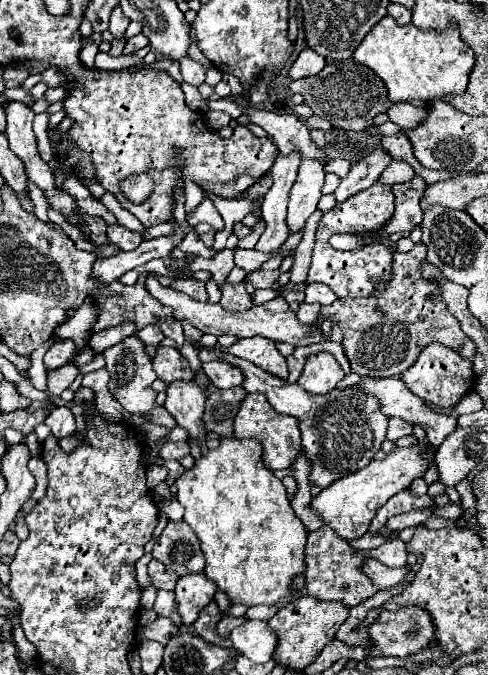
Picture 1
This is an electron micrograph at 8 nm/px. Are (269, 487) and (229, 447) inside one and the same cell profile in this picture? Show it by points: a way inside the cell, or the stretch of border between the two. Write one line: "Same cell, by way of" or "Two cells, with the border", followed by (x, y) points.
Same cell, by way of (256, 492)

